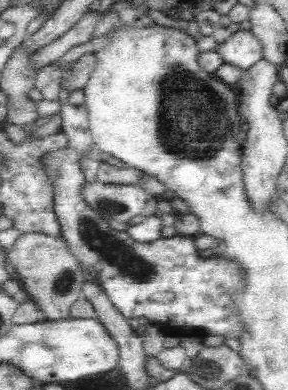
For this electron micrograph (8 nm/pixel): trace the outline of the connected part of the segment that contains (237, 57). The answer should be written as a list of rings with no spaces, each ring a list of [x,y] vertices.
[[[250,30],[235,31],[223,43],[217,43],[215,49],[221,54],[224,63],[244,70],[263,57],[261,42]]]

